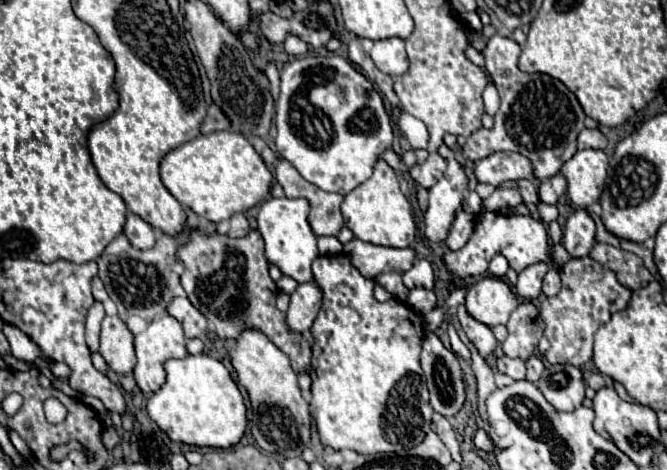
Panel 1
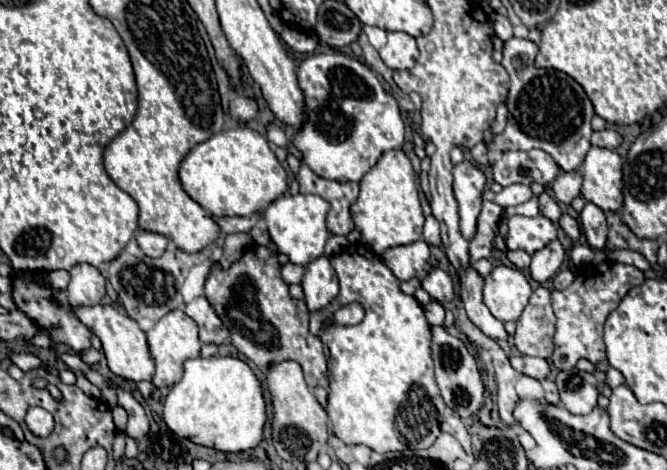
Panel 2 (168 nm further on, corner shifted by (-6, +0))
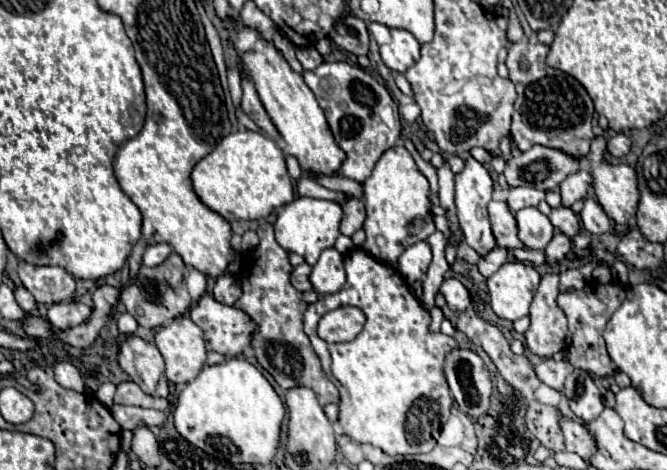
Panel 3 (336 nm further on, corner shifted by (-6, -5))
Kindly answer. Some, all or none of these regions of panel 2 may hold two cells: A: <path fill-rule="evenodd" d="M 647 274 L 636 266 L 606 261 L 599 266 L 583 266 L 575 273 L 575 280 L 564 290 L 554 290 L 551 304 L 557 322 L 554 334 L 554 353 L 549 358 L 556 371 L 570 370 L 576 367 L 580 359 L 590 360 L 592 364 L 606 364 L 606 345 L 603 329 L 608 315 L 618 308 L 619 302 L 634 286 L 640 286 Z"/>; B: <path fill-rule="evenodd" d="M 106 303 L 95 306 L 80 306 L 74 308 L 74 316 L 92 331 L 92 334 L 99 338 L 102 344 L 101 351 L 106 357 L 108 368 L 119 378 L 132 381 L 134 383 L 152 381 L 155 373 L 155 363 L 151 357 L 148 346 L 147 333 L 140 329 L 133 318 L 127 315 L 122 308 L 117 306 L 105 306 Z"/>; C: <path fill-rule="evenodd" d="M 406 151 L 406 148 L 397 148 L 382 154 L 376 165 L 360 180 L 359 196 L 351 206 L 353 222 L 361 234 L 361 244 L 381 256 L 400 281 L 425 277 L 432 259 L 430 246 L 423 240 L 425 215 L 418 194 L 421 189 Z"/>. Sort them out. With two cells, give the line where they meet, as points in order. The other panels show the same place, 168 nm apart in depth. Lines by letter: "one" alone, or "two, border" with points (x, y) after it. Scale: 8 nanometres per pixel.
A: one
B: one
C: two, border (422, 239), (388, 247), (380, 255)

